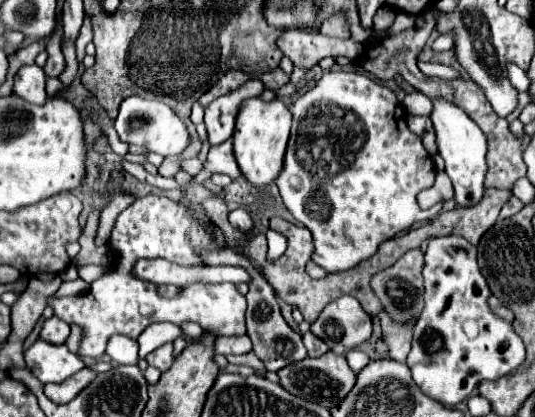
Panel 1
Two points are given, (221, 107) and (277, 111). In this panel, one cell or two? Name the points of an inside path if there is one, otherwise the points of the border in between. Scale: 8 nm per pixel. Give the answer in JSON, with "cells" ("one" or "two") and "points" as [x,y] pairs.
{"cells":"two","points":[[232,139],[235,130],[235,119],[238,113],[238,108],[242,105],[242,102],[244,102],[244,100],[253,97],[260,97]]}

